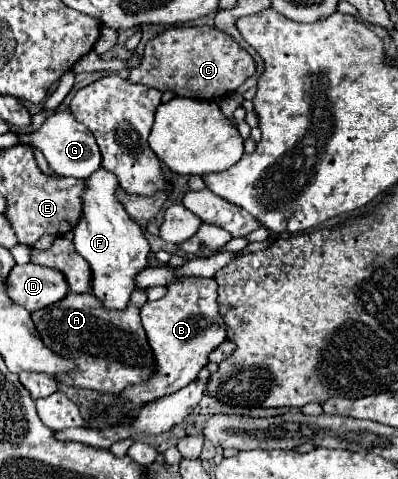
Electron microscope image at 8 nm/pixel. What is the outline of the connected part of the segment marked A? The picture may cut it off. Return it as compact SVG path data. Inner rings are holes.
M138 290L130 296L130 308L122 312L108 310L94 294L68 294L58 304L32 312L34 326L46 348L74 362L74 370L54 376L62 386L90 388L100 394L120 394L128 384L140 384L154 372L154 358L140 324L140 308L146 292Z

